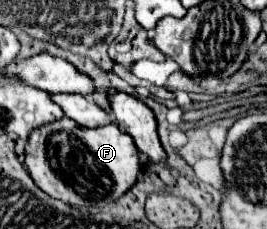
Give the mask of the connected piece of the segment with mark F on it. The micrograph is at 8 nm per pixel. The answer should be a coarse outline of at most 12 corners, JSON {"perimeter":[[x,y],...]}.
{"perimeter":[[70,118],[30,134],[46,194],[102,210],[142,172],[116,124]]}

